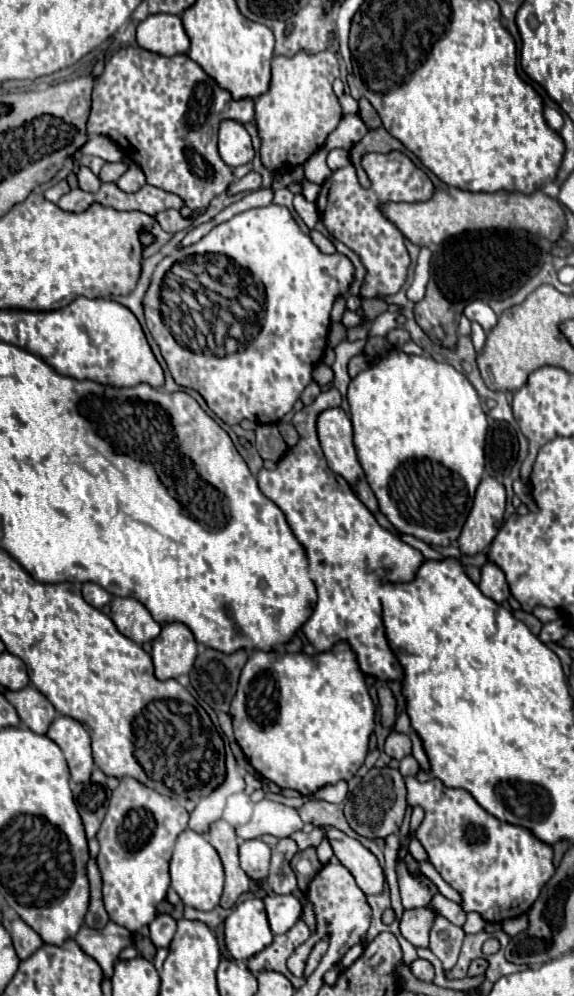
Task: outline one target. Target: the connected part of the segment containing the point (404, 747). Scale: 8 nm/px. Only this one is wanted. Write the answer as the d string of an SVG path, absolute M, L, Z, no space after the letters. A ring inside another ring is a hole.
M391 731L387 741L385 741L385 753L393 759L403 759L407 755L411 755L411 739L405 733L397 733Z

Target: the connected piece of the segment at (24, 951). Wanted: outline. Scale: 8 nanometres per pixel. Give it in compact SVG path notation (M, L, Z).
M19 917L9 923L9 933L19 959L29 957L29 953L35 953L43 945L41 937L29 925L25 925L25 921L21 921Z

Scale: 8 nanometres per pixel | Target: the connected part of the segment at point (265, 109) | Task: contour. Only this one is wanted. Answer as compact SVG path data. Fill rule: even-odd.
M299 51L293 57L273 57L269 89L255 99L255 121L263 141L261 159L273 173L303 165L339 125L345 113L331 89L337 77L339 63L331 51Z

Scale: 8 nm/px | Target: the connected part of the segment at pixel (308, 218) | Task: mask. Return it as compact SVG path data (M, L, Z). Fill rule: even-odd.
M295 195L293 205L295 205L297 215L299 215L299 217L305 221L305 225L307 225L309 229L313 229L313 225L319 221L319 213L317 213L315 203L305 201L305 197L303 197L303 195Z

